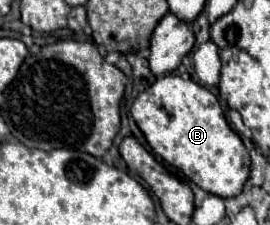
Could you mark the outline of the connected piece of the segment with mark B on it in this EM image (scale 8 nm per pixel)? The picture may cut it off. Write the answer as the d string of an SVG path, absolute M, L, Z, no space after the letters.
M167 75L137 95L131 115L151 149L167 163L181 169L203 191L219 197L235 197L249 179L249 151L229 127L217 97L191 79Z

